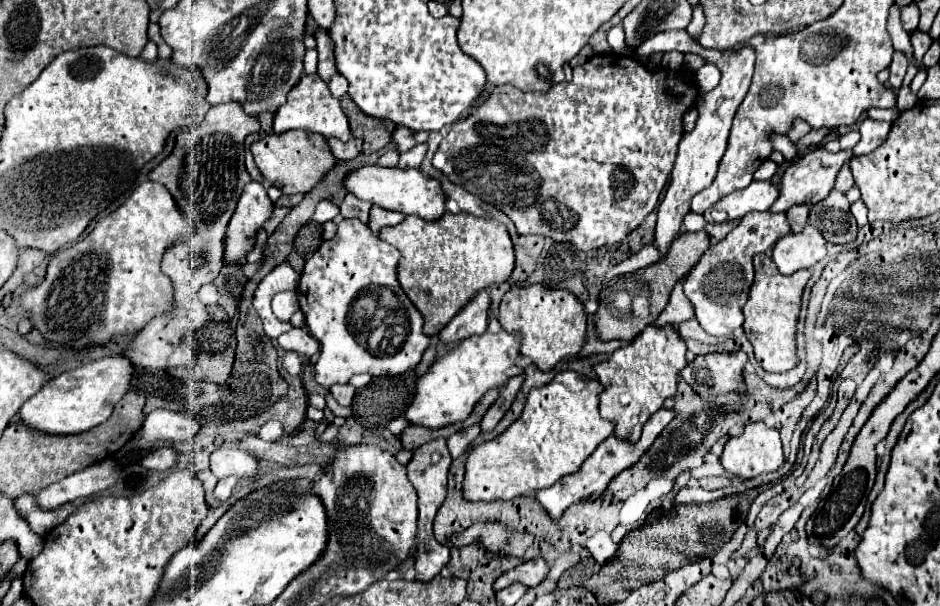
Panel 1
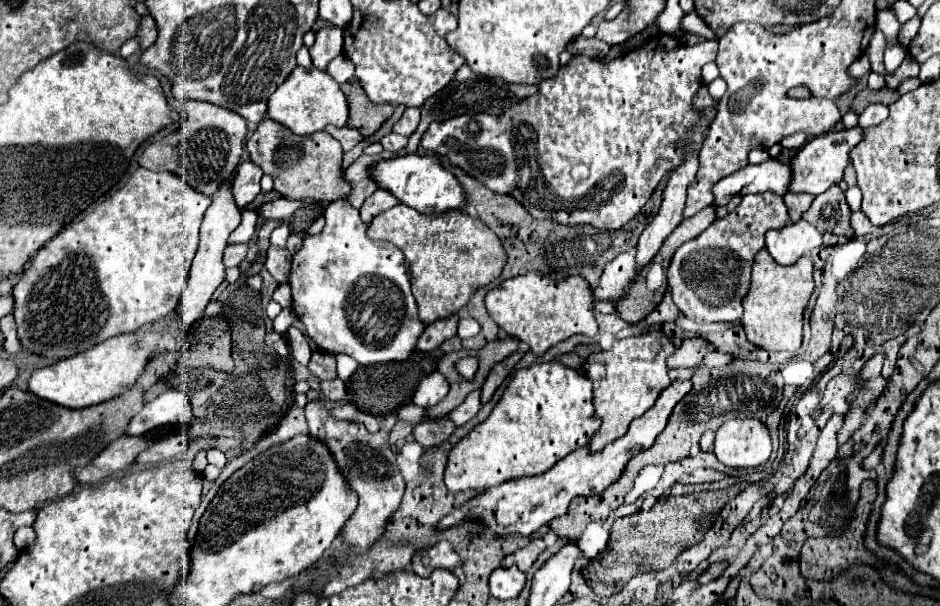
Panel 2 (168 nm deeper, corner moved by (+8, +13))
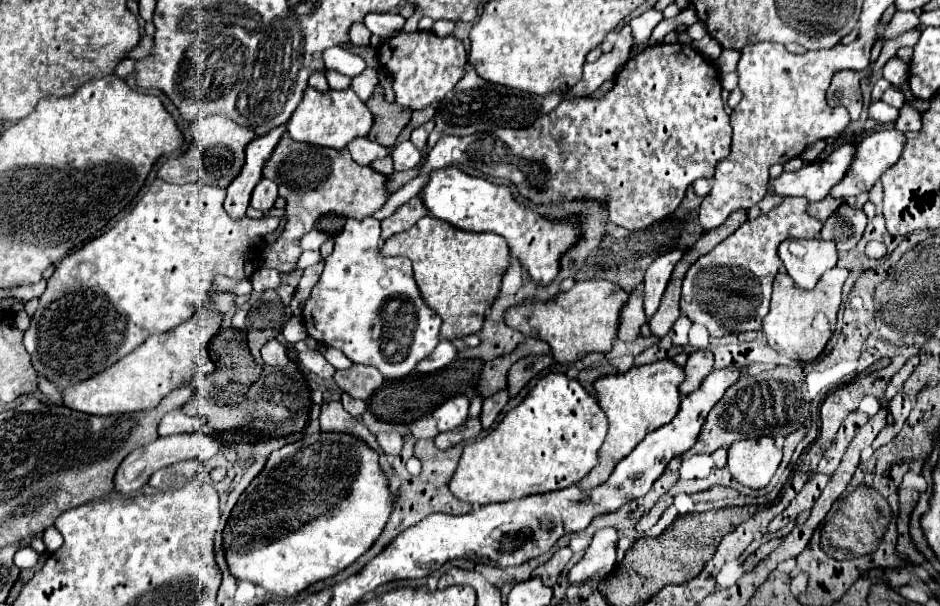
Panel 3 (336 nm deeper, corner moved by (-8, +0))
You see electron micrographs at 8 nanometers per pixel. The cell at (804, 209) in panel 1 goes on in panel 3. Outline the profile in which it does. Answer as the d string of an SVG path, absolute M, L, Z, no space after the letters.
M824 197L822 201L816 201L816 203L810 203L808 205L808 213L820 221L826 221L840 205L844 203L844 199L836 199L836 197Z

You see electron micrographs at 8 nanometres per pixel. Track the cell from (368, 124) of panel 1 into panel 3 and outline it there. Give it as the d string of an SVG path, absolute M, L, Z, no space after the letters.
M380 85L374 89L374 95L372 99L366 101L366 105L374 113L374 125L368 133L368 139L384 147L392 147L400 131L408 125L412 111L404 107L396 107L396 103L388 103L384 99L384 89Z

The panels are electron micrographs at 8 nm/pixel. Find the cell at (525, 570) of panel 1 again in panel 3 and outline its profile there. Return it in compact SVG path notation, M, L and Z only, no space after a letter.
M564 547L564 549L560 549L560 551L556 551L550 561L546 561L546 563L540 565L540 567L536 567L532 575L534 575L534 577L542 577L544 585L554 587L554 585L558 583L558 577L560 577L560 573L562 573L562 569L564 569L566 563L570 561L570 557L572 557L572 551L570 551L568 547Z

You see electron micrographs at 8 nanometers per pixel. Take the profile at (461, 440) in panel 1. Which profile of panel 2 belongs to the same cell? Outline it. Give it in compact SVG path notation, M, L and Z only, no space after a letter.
M474 390L472 394L468 394L468 398L464 400L464 404L460 404L456 410L452 410L452 414L448 416L452 422L454 422L454 426L458 428L458 426L462 426L462 424L466 424L470 418L474 418L476 414L478 414L478 410L480 410L480 390Z

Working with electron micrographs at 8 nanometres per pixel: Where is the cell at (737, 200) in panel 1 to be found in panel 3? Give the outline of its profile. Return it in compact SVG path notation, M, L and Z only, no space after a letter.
M856 141L840 145L834 153L830 153L822 163L808 163L800 171L782 173L778 179L770 179L774 191L786 197L806 197L810 203L824 199L830 189L840 183L840 179L848 173L852 159L856 157Z

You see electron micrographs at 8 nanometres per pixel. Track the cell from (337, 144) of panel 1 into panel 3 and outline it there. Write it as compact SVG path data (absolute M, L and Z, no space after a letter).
M368 137L354 139L348 145L348 151L352 153L352 159L358 165L370 165L374 159L384 159L388 155L388 149L376 141L370 141Z

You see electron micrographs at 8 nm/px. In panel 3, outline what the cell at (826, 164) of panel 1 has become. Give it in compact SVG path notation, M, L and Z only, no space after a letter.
M878 129L878 131L872 131L870 135L866 135L860 143L858 143L858 149L856 149L856 159L848 171L848 175L836 185L832 187L830 195L836 195L836 197L852 197L852 195L860 195L864 191L870 191L874 187L874 183L884 175L884 171L888 171L888 167L892 167L892 163L896 163L904 151L904 143L906 143L906 137L904 133L896 131L896 129Z

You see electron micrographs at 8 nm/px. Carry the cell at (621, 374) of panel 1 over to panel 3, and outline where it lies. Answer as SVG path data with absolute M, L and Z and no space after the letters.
M672 359L656 361L642 367L632 367L628 373L608 375L594 383L596 399L600 409L608 417L608 435L600 447L600 463L584 477L584 481L578 483L582 491L592 491L594 487L602 485L618 461L630 455L630 451L650 433L658 427L670 423L674 415L680 409L680 383L684 381L684 371L678 367Z

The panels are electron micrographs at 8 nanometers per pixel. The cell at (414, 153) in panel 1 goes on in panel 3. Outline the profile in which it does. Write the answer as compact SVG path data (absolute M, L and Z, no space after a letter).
M402 141L392 149L392 161L394 171L408 171L422 161L422 153L410 141Z

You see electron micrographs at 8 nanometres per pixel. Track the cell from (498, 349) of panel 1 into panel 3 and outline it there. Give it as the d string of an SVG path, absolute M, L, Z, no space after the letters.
M464 395L452 397L444 405L440 405L434 411L438 431L450 431L450 429L462 425L468 419L468 407L470 407L470 399Z

